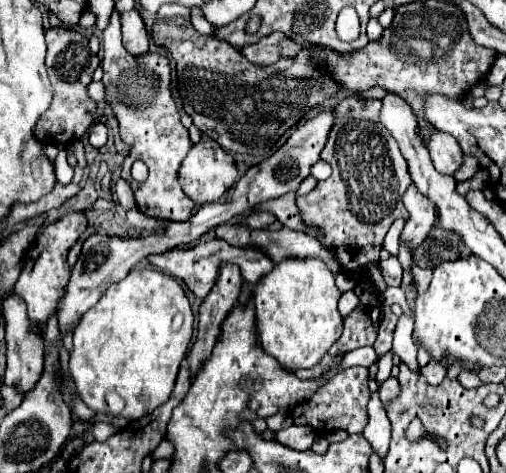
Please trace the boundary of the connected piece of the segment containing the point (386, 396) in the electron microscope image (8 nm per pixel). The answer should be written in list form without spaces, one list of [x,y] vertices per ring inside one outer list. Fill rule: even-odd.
[[[389,377],[389,379],[381,385],[379,391],[381,391],[381,401],[383,401],[383,405],[389,405],[393,399],[399,397],[401,385],[399,385],[399,381],[397,381],[395,377]]]

